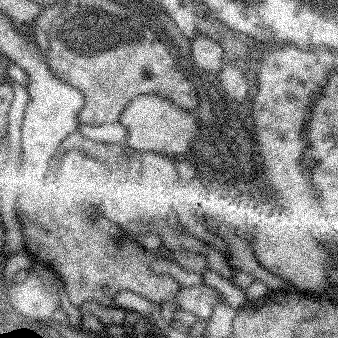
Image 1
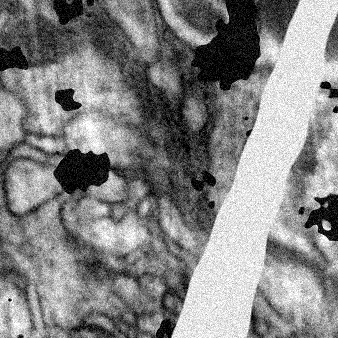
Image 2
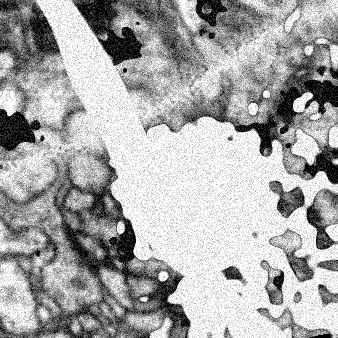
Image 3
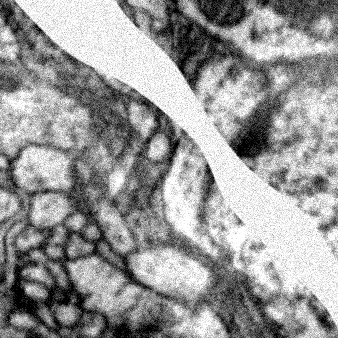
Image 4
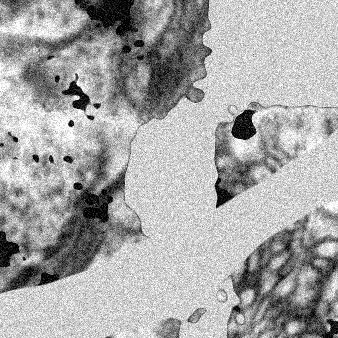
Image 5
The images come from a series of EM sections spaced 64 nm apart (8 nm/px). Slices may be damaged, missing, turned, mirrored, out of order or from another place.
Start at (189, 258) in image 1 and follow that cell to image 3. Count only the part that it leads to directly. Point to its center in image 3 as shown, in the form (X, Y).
(141, 287)

